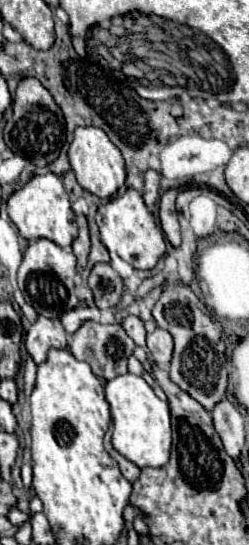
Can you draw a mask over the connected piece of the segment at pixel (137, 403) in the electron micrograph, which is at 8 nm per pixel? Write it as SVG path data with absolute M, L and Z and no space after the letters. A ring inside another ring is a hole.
M120 375L106 383L106 401L110 403L110 413L114 421L112 447L132 461L136 467L162 467L170 457L170 407L160 401L152 387L140 375Z

